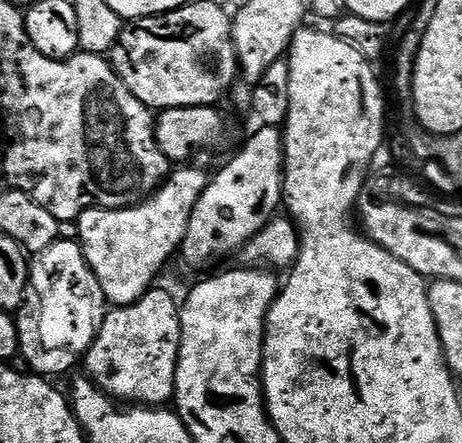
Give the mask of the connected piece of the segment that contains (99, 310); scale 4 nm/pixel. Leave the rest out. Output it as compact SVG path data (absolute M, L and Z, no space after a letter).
M58 238L46 250L41 250L32 255L29 263L29 280L33 294L39 297L39 314L37 316L37 334L32 334L29 327L22 325L20 334L20 355L28 362L30 369L36 375L54 378L59 374L69 371L88 352L96 336L96 329L102 323L107 311L107 301L99 280L87 263L78 241Z

